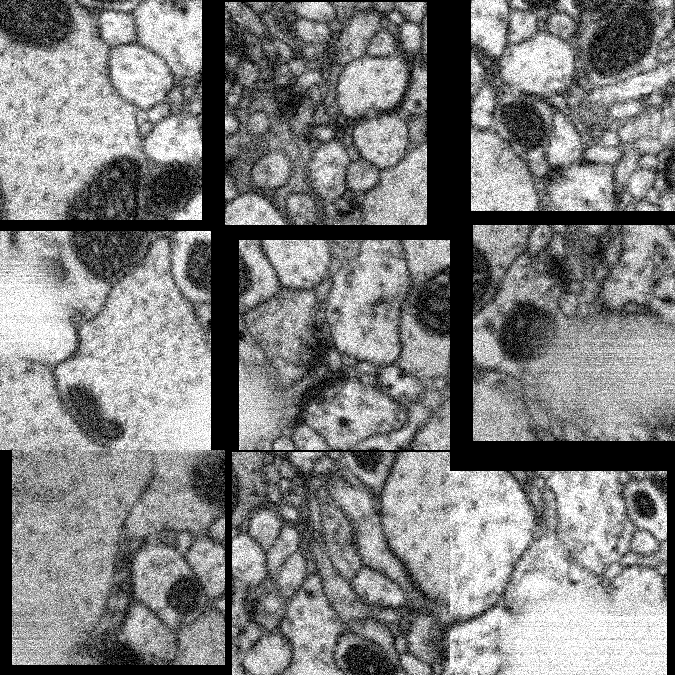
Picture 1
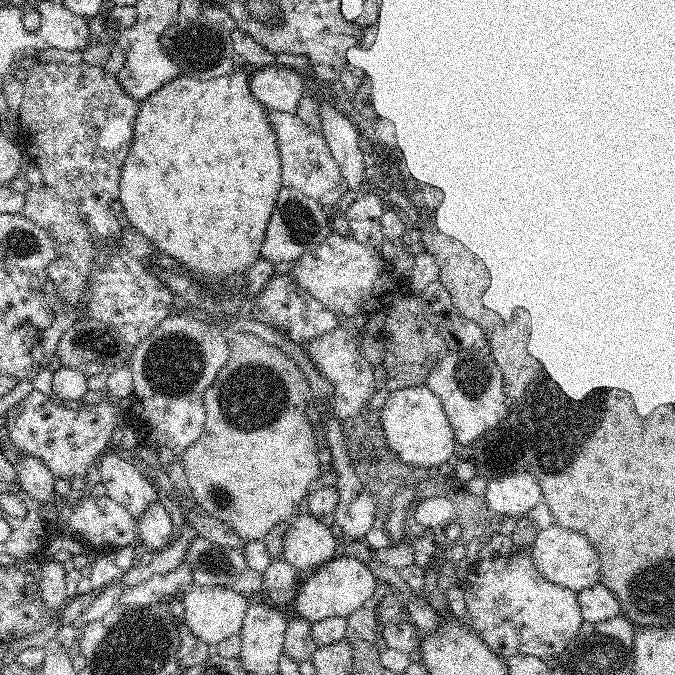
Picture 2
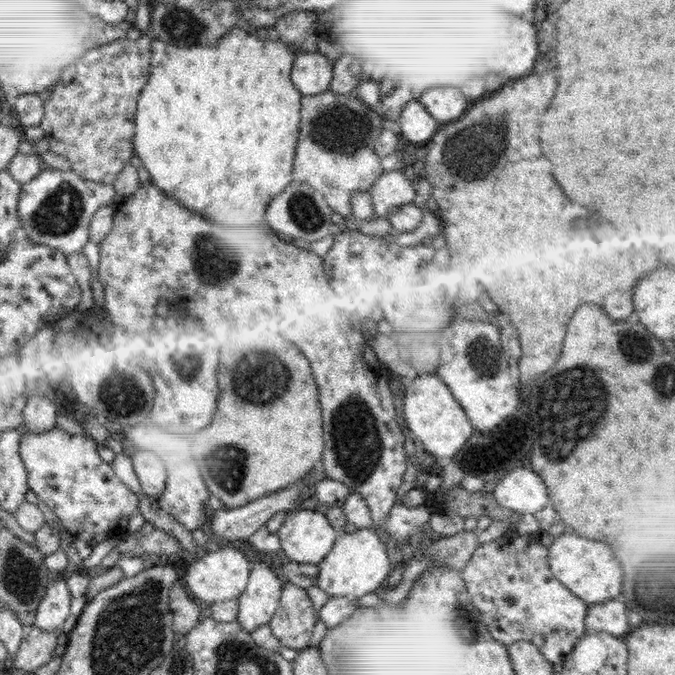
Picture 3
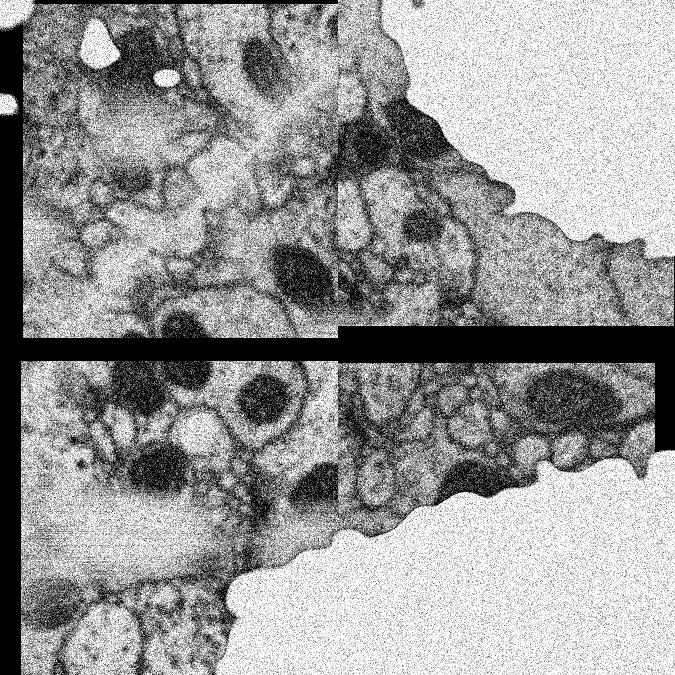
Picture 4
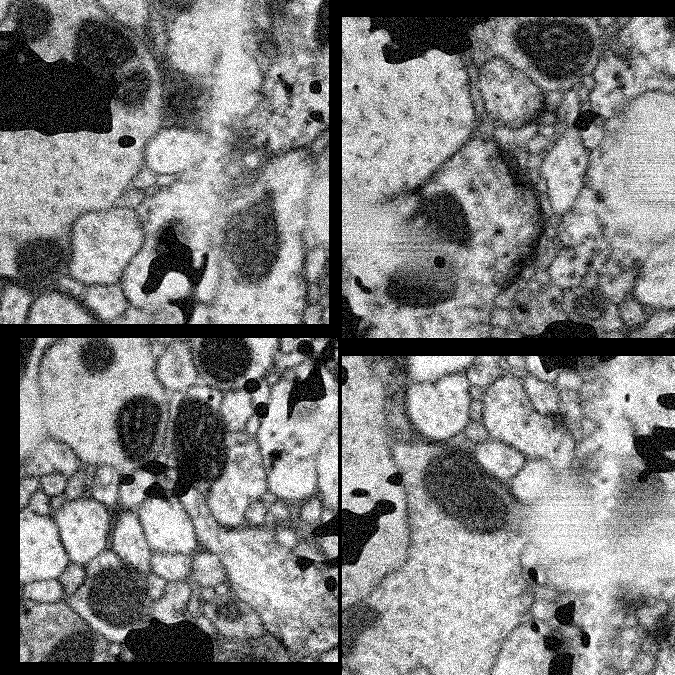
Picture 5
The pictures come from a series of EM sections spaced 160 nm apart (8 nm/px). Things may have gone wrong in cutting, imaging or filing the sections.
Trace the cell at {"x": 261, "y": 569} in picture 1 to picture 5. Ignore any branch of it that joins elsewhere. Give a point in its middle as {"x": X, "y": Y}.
{"x": 501, "y": 461}

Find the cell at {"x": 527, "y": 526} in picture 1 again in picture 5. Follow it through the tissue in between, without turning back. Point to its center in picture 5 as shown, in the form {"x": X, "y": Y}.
{"x": 391, "y": 108}

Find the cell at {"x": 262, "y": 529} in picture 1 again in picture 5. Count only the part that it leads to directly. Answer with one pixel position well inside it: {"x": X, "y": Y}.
{"x": 530, "y": 485}

